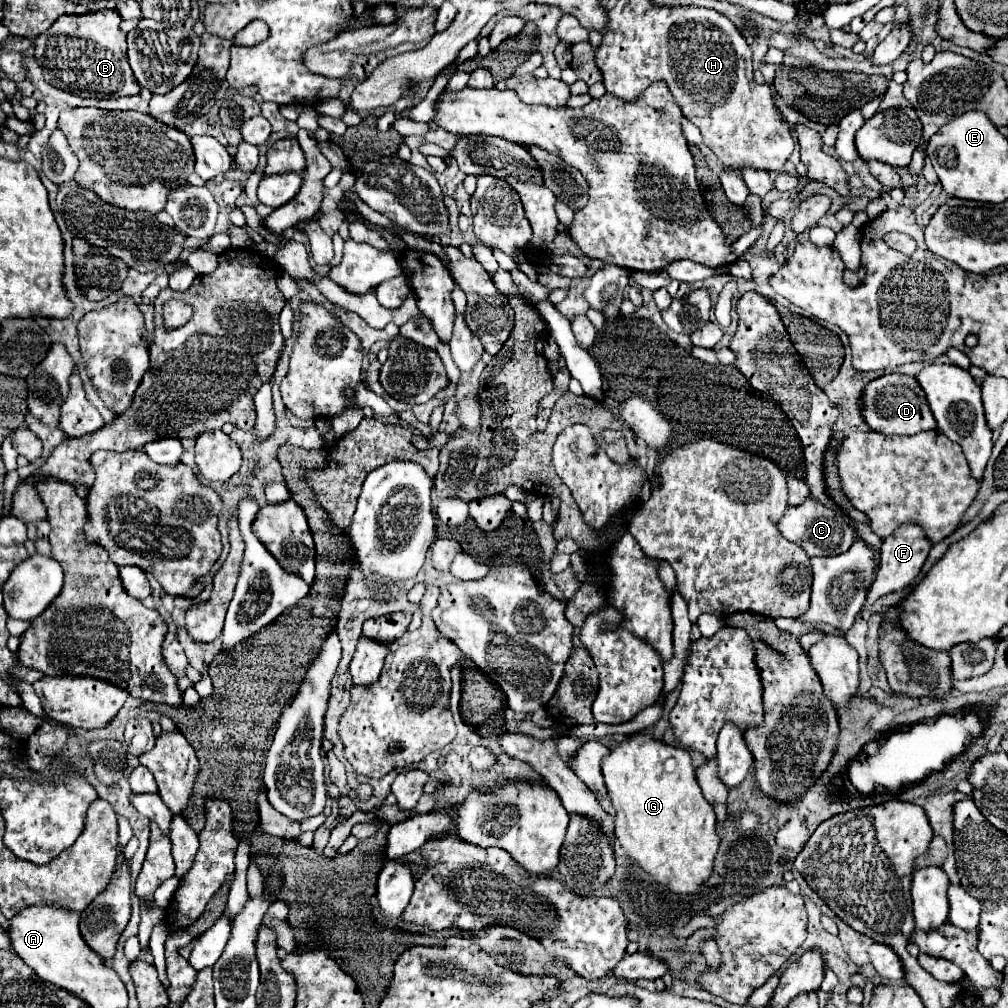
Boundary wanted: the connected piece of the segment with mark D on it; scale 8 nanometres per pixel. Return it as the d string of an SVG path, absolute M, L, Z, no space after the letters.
M892 373L892 375L882 375L882 377L874 379L864 391L862 405L864 405L862 413L864 413L866 423L878 433L916 435L920 431L936 429L936 419L932 417L926 395L924 395L922 387L918 385L918 381L910 375Z

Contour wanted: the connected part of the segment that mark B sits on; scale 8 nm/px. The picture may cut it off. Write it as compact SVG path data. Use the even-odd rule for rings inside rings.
M98 11L98 13L86 13L86 15L64 15L54 21L54 25L34 39L36 45L36 57L40 67L44 69L44 79L54 85L56 89L76 93L76 95L102 95L108 97L112 93L118 93L118 97L128 97L140 93L138 81L126 61L126 33L120 31L122 17L118 11ZM64 37L78 37L84 41L64 41Z

